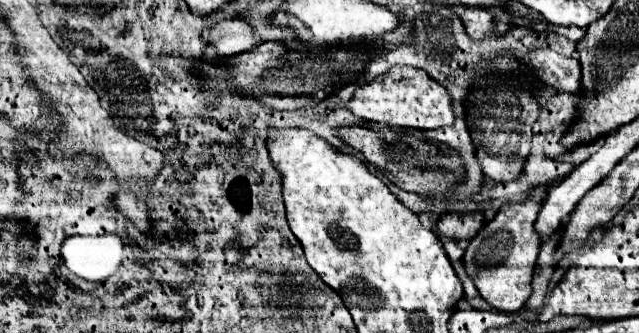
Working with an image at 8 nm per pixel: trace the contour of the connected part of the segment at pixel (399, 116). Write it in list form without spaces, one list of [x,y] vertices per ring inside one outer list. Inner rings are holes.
[[[395,65],[387,75],[375,77],[367,85],[357,87],[355,97],[347,105],[355,115],[367,121],[399,129],[439,129],[451,125],[455,119],[445,87],[415,67]]]

